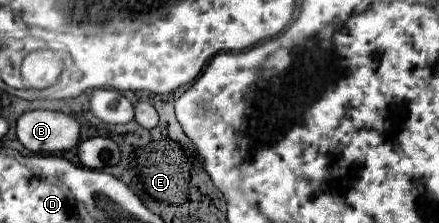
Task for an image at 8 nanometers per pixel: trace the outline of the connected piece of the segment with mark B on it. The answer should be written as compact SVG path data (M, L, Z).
M29 111L17 121L17 139L31 153L69 151L79 143L79 123L57 111Z

